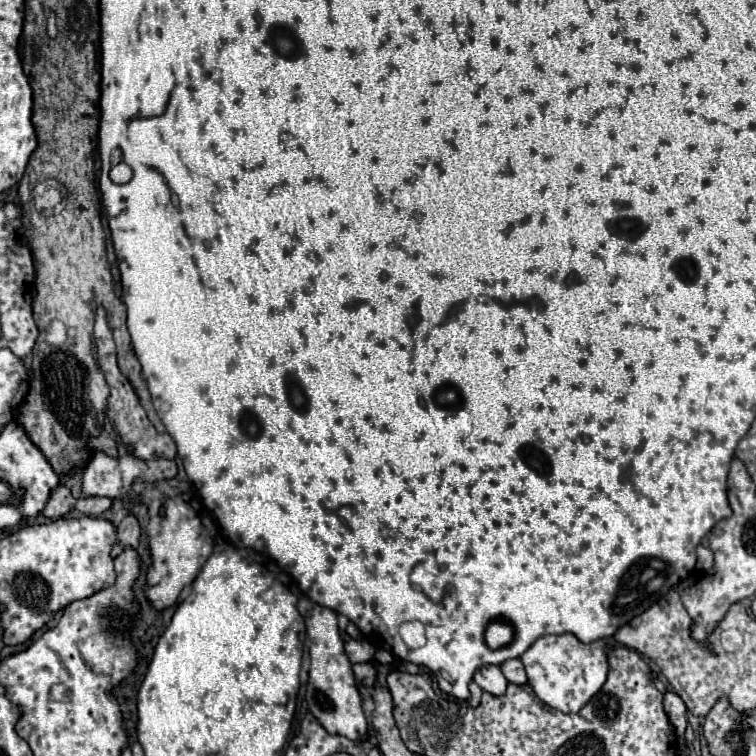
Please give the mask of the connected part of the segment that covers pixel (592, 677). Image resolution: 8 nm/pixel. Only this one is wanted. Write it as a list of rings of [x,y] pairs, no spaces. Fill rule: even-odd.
[[[546,634],[546,636],[540,636],[520,656],[520,662],[526,668],[528,684],[532,686],[532,690],[544,704],[548,704],[564,714],[574,714],[606,682],[606,676],[608,676],[606,646],[608,646],[606,640],[596,640],[596,642],[584,644],[574,634],[560,634],[560,636]]]

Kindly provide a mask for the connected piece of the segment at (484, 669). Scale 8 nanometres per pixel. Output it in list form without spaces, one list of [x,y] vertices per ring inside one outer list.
[[[480,666],[476,670],[476,674],[474,674],[474,682],[482,690],[486,690],[486,692],[490,692],[494,696],[504,694],[506,686],[508,686],[508,680],[504,678],[504,674],[502,674],[502,670],[498,666]]]

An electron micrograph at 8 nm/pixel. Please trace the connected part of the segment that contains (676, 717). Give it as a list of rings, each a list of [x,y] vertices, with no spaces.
[[[666,692],[664,694],[664,710],[666,710],[672,726],[676,728],[678,736],[682,736],[686,730],[686,706],[684,706],[682,698],[672,692]]]

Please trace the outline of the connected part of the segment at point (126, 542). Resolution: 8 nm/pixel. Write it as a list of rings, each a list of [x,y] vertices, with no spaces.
[[[126,516],[118,524],[118,542],[112,546],[112,558],[120,556],[124,548],[138,548],[140,542],[140,526],[134,516]]]

